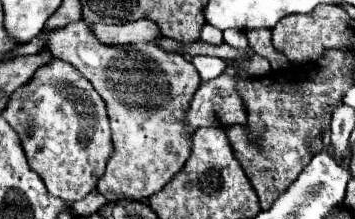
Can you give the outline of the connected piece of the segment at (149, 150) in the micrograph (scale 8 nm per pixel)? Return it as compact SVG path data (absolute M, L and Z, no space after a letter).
M83 19L69 23L65 27L59 27L59 29L51 29L43 35L43 39L45 41L41 41L39 47L47 45L53 53L53 57L57 57L61 61L69 61L83 77L87 77L91 81L95 91L107 103L115 153L111 155L107 169L97 183L97 191L107 201L119 201L119 199L141 201L143 197L149 197L149 195L161 191L189 157L191 135L187 135L187 131L183 127L183 111L187 111L195 91L201 85L195 65L191 61L183 59L183 55L179 55L179 53L163 51L155 43L135 43L135 45L123 45L123 47L103 45L95 39L95 35L91 33L89 25Z

